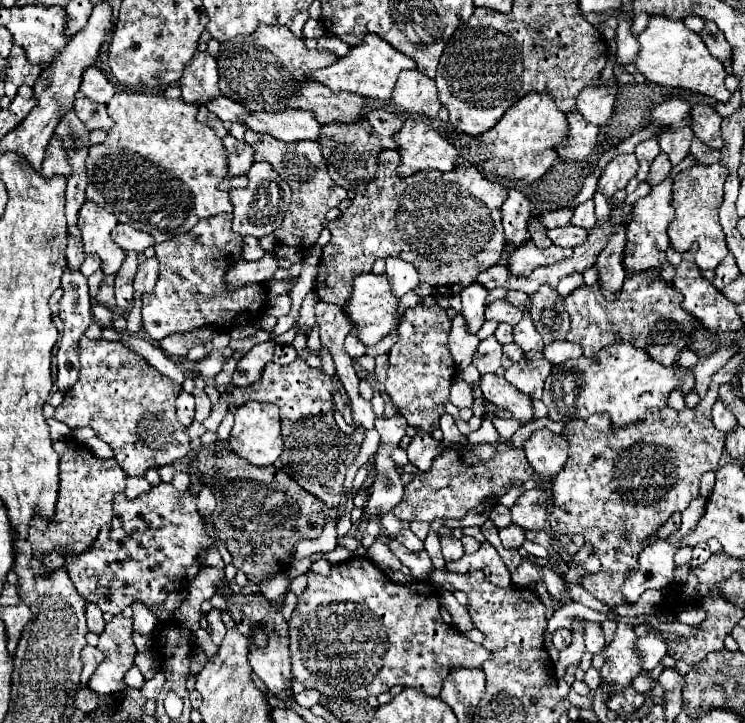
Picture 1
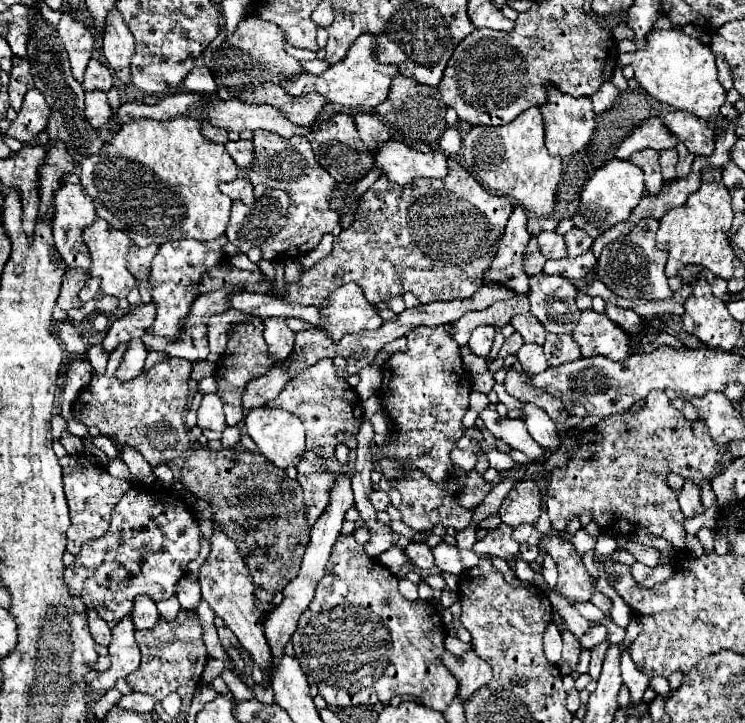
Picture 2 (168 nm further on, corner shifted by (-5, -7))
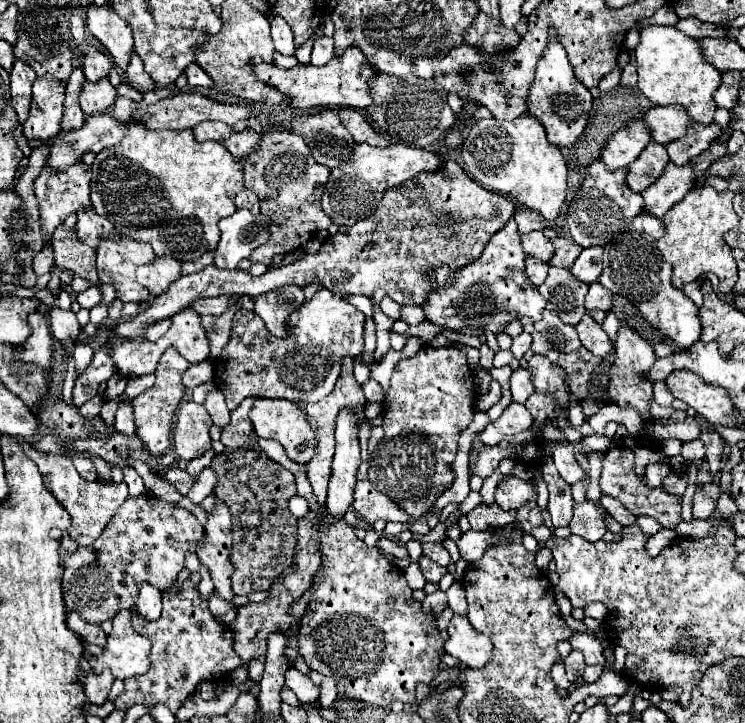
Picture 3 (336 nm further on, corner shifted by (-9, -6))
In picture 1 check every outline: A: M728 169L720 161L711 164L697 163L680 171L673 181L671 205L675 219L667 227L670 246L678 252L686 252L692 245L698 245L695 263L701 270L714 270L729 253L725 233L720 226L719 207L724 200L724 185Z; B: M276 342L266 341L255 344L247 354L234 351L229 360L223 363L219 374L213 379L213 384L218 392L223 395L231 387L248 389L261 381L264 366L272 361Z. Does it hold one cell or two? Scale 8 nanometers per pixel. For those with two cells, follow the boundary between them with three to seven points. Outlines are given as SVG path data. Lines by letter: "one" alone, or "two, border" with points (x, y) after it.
A: one
B: two, border (242, 355), (231, 376), (232, 386)

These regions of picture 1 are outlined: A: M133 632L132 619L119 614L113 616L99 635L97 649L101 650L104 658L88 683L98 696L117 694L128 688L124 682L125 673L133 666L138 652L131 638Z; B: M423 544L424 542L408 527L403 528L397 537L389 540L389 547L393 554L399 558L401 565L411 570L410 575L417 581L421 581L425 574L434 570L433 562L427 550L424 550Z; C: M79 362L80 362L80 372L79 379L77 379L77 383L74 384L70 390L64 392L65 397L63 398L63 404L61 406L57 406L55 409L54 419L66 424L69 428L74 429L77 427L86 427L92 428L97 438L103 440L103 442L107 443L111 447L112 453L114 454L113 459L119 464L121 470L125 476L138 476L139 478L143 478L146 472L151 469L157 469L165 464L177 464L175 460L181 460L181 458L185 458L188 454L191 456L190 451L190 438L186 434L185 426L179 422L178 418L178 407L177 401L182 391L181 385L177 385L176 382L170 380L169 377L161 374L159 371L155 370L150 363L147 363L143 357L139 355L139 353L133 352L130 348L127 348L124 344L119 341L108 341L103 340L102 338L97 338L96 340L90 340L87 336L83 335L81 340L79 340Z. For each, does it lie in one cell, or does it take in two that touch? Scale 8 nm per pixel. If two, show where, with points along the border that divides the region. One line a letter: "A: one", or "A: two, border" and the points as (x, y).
A: one
B: two, border (393, 538), (413, 551), (423, 549)
C: one

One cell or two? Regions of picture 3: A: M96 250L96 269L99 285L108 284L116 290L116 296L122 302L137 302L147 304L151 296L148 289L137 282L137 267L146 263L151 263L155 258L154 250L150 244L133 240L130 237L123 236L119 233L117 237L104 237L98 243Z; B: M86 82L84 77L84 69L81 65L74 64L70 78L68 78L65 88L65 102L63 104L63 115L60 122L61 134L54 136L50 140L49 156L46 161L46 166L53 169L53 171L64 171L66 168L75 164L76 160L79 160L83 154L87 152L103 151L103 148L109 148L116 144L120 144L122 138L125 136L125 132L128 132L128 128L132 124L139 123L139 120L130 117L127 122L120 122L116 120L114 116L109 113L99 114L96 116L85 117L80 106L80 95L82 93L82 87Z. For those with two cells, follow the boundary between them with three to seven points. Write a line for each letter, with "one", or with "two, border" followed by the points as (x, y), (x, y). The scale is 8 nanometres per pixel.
A: one
B: two, border (86, 117), (80, 127), (61, 134)

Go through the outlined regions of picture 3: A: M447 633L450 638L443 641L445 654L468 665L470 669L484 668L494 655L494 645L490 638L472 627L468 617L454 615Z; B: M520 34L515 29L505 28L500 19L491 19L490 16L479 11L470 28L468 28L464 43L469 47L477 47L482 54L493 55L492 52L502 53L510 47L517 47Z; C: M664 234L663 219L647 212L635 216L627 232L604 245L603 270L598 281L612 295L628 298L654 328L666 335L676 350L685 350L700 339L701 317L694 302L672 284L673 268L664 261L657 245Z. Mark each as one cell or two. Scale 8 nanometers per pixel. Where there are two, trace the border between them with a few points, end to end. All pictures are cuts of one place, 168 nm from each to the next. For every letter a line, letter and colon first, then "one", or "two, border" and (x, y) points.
A: one
B: one
C: one

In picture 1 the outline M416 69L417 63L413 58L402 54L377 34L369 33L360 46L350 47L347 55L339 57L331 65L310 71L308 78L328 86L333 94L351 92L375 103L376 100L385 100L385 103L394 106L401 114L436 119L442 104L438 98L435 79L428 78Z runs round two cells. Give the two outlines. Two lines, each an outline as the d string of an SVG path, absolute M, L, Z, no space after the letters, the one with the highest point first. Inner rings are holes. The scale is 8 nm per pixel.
M369 33L360 46L350 47L347 55L339 57L339 60L331 63L331 65L310 71L308 78L328 86L333 94L351 92L360 94L375 103L377 103L376 100L385 100L385 103L389 103L391 97L394 97L399 74L402 71L413 69L417 69L417 63L413 58L402 54L377 34Z
M416 69L405 70L399 74L394 97L391 97L389 104L401 114L408 113L426 119L436 119L442 107L435 79L428 78Z

